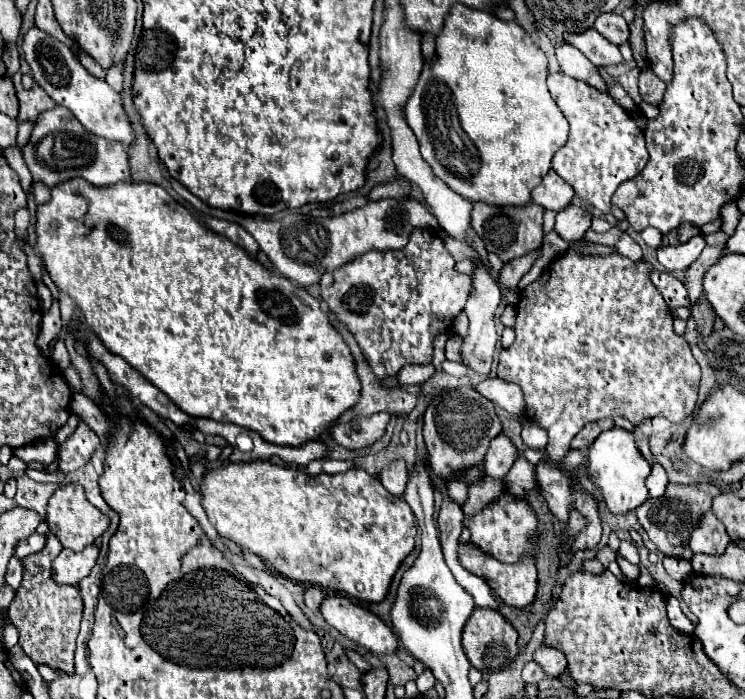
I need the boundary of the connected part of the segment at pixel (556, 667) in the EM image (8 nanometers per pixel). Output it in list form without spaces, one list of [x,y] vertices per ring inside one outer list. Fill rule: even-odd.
[[[540,646],[534,652],[534,660],[544,668],[546,676],[550,676],[550,678],[556,678],[566,670],[564,654],[552,646]]]

